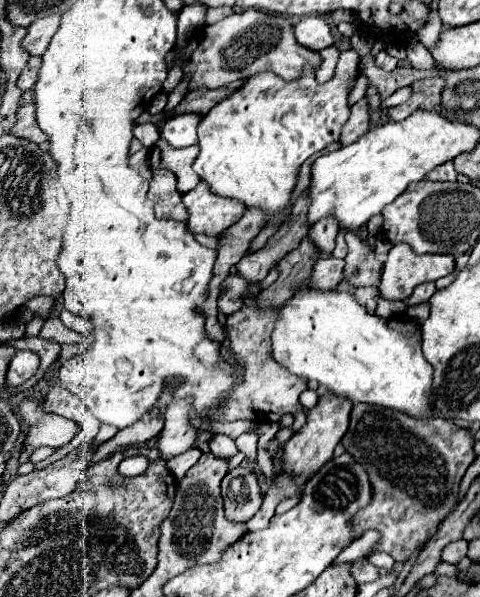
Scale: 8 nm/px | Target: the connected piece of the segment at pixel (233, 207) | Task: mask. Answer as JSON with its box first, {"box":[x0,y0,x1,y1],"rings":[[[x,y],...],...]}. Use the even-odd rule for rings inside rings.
{"box":[182,181,246,237],"rings":[[[200,181],[192,191],[184,193],[182,199],[190,213],[186,225],[192,233],[206,233],[218,237],[246,211],[240,201],[210,193],[206,181]]]}

